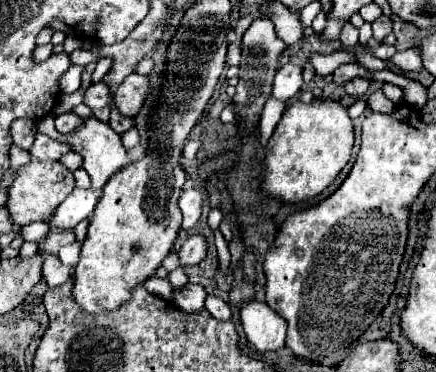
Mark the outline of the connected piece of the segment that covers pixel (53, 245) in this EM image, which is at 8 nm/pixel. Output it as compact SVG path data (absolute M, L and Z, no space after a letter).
M52 228L48 238L40 244L40 250L48 252L48 254L58 254L58 250L66 244L72 244L76 242L76 234L74 234L74 228L70 230L60 230L60 228Z

